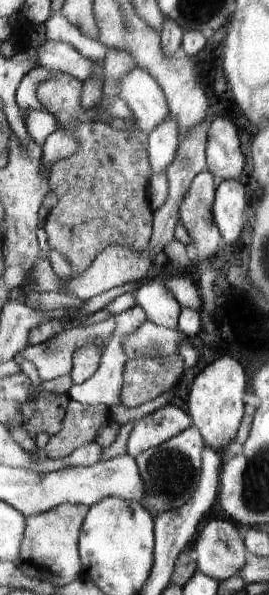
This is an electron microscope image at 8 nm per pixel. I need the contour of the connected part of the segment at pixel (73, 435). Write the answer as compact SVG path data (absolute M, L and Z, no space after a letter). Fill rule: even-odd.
M70 400L61 431L49 438L44 452L45 457L52 460L67 457L78 447L95 440L100 427L107 422L115 424L111 410L106 405L92 406Z

